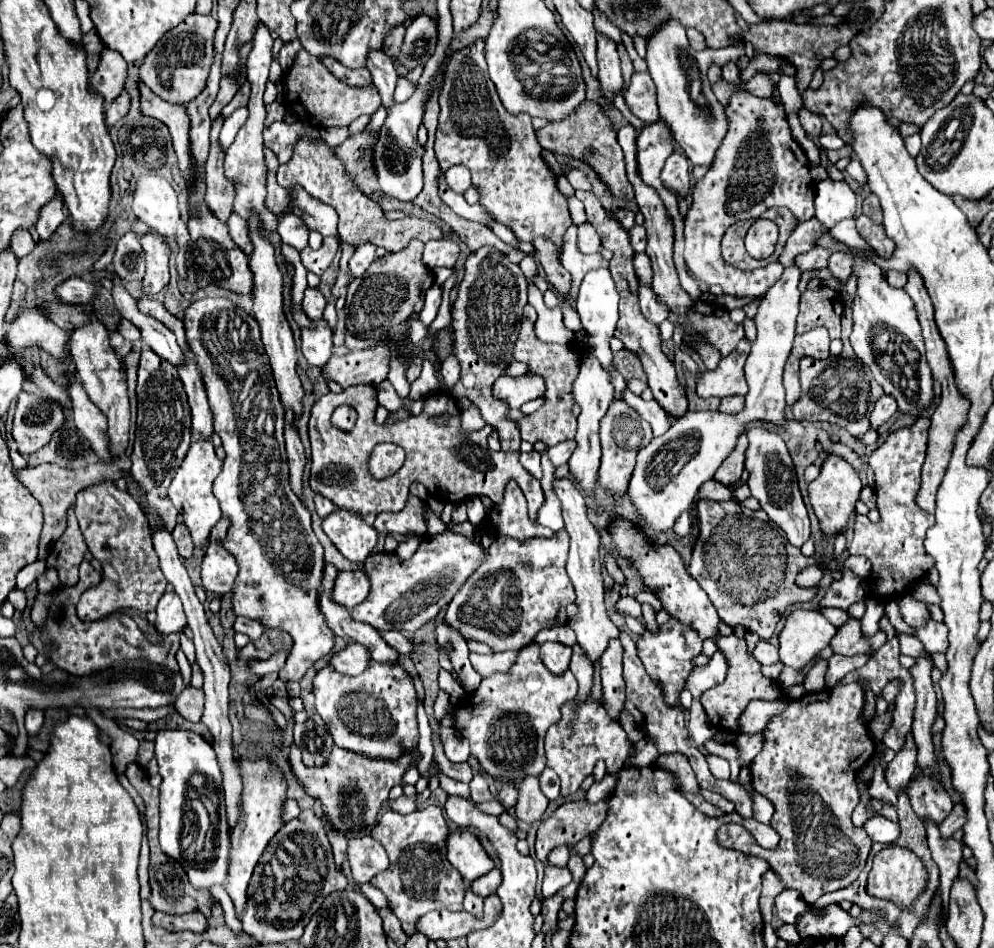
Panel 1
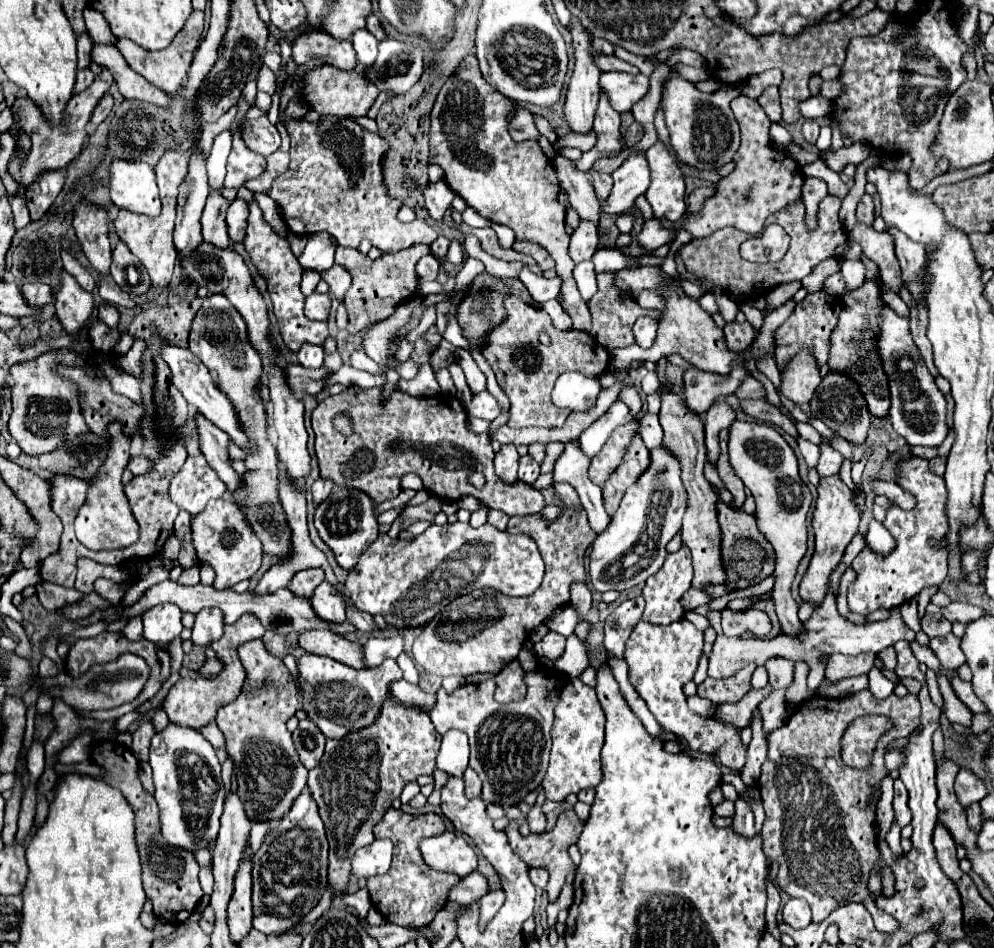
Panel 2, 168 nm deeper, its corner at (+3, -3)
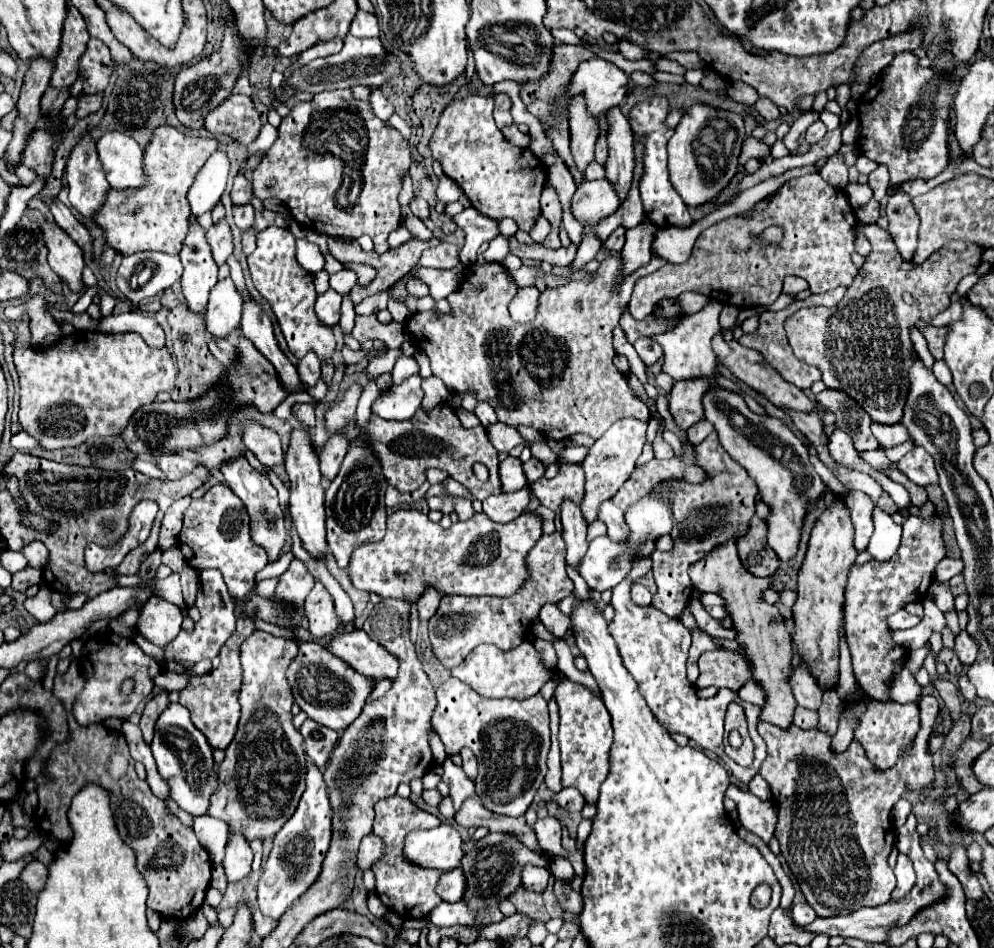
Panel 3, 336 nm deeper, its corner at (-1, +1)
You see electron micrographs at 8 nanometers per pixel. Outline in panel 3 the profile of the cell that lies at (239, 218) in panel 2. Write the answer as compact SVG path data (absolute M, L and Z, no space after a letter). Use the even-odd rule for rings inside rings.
M236 174L230 196L232 196L234 204L246 204L246 202L250 202L252 200L252 182L244 174Z

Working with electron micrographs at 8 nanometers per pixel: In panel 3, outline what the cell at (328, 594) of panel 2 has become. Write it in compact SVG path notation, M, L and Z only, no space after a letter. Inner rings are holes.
M316 582L312 592L308 594L308 598L304 602L304 614L308 618L310 632L316 638L332 636L340 624L336 610L334 610L334 600L322 582Z

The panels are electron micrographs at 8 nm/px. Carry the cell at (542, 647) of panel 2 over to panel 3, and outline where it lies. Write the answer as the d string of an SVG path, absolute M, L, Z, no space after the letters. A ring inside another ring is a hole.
M544 604L544 608L540 608L540 620L546 630L556 638L562 638L570 628L568 616L556 604Z

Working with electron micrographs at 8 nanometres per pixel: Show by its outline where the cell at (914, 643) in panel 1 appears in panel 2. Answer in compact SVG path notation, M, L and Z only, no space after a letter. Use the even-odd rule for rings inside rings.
M936 672L936 678L938 678L938 686L940 686L940 692L942 692L942 698L944 698L944 708L946 708L946 716L948 720L954 724L962 724L962 726L968 726L972 724L972 712L958 700L958 696L954 694L948 678L944 672Z

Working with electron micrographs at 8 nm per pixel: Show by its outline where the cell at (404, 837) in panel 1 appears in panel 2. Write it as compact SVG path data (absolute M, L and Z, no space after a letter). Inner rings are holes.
M388 808L384 818L376 824L374 836L376 838L390 838L394 842L394 858L392 866L384 876L372 876L368 880L368 890L372 896L374 906L386 916L388 922L400 924L400 926L426 926L434 920L436 912L448 902L448 892L452 886L460 882L458 876L452 876L448 872L438 874L432 870L420 852L420 840L438 836L446 830L444 820L440 814L428 812L428 814L408 814L396 808Z

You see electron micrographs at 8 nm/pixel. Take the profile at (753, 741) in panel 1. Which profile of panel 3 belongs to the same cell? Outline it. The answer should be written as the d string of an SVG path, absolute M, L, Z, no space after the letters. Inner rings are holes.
M796 664L796 672L792 676L792 692L798 706L804 706L808 710L818 710L822 704L822 690L808 676L808 672L804 672L804 664Z

